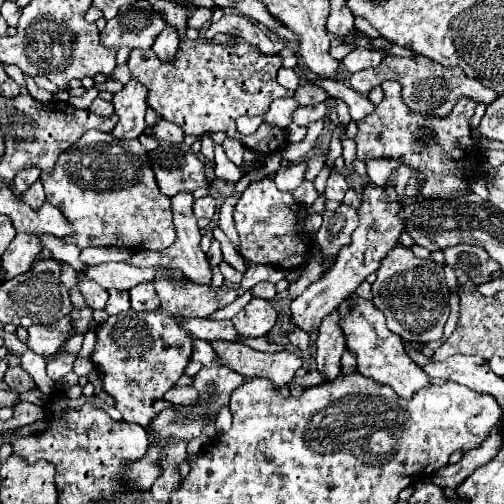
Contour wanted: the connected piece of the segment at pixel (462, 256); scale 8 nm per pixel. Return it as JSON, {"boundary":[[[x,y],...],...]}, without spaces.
{"boundary":[[[480,245],[446,247],[444,255],[446,255],[446,265],[450,265],[456,271],[458,285],[466,281],[474,281],[476,285],[488,283],[500,269],[500,265],[496,265],[496,261],[488,257],[486,249],[480,249]]]}

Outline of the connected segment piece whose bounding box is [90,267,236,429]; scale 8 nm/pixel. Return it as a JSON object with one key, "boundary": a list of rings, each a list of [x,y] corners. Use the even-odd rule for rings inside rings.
{"boundary":[[[158,267],[158,271],[160,275],[156,277],[154,285],[162,305],[152,313],[138,313],[130,309],[126,313],[108,317],[96,327],[96,345],[90,357],[104,383],[104,391],[114,399],[114,407],[122,413],[122,419],[126,423],[138,423],[144,429],[148,429],[150,421],[158,415],[154,411],[154,403],[176,385],[192,357],[192,337],[176,319],[206,318],[236,299],[236,291],[232,287],[223,285],[214,290],[208,285],[186,281],[176,269]],[[168,271],[174,275],[172,279],[166,277]]]}

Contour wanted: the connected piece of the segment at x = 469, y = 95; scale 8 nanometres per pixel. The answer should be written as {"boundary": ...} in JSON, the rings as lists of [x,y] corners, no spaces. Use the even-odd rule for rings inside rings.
{"boundary":[[[422,55],[415,58],[388,57],[378,67],[358,71],[350,77],[352,89],[362,93],[362,95],[368,95],[368,91],[374,85],[380,85],[384,81],[398,81],[402,85],[402,97],[404,97],[404,103],[408,105],[408,109],[414,111],[414,113],[420,113],[420,115],[430,115],[430,117],[448,117],[448,111],[452,111],[454,105],[462,97],[474,101],[476,105],[478,103],[490,105],[498,97],[496,91],[484,87],[480,81],[476,81],[472,77],[466,77],[460,67],[456,67],[456,69],[444,67],[444,65],[440,65],[432,59],[426,59]]]}

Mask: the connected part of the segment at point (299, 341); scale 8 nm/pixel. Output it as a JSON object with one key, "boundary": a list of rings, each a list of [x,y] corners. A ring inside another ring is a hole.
{"boundary":[[[292,329],[292,335],[288,337],[288,341],[290,341],[292,345],[296,345],[298,349],[306,349],[308,343],[310,343],[310,337],[308,337],[308,333],[302,331],[302,329]]]}

